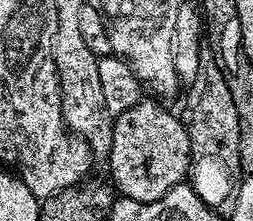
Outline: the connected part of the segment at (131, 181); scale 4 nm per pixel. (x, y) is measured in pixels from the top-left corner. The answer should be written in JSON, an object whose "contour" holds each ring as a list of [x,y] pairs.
{"contour":[[[147,99],[140,100],[138,105],[129,107],[124,113],[120,113],[114,118],[111,127],[113,139],[111,140],[109,154],[112,177],[110,180],[113,182],[114,188],[122,196],[140,201],[146,205],[161,199],[173,187],[184,184],[191,172],[191,152],[189,151],[189,135],[187,134],[186,125],[176,114],[174,117],[169,110],[154,105],[154,103],[159,103],[154,100],[151,101],[147,101]]]}

